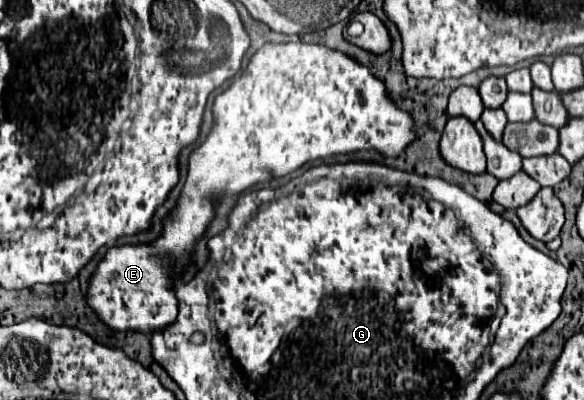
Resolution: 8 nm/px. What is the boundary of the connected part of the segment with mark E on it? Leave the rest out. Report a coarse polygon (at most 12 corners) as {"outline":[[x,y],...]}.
{"outline":[[264,45],[216,97],[180,207],[110,249],[88,305],[174,323],[212,197],[338,153],[396,157],[410,115],[324,45]]}

